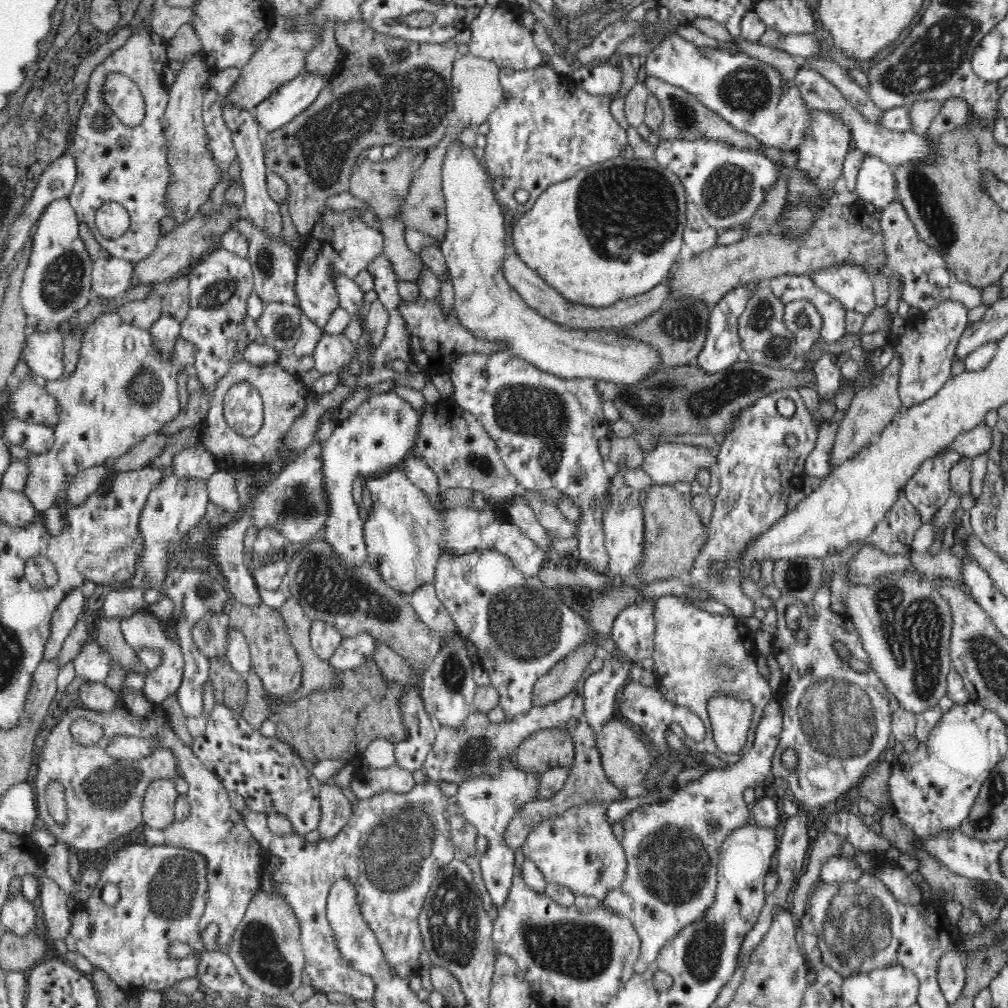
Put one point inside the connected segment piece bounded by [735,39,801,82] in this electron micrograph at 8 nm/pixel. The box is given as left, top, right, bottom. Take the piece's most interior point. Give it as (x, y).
(787, 65)

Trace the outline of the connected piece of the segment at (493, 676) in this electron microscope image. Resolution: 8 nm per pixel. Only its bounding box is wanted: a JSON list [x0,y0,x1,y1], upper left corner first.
[434,551,590,720]

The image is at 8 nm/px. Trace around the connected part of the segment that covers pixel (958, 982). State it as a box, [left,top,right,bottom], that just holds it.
[937,952,966,1004]

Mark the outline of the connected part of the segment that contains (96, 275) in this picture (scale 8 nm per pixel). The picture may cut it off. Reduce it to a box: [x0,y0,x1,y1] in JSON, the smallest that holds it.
[91,256,133,300]

